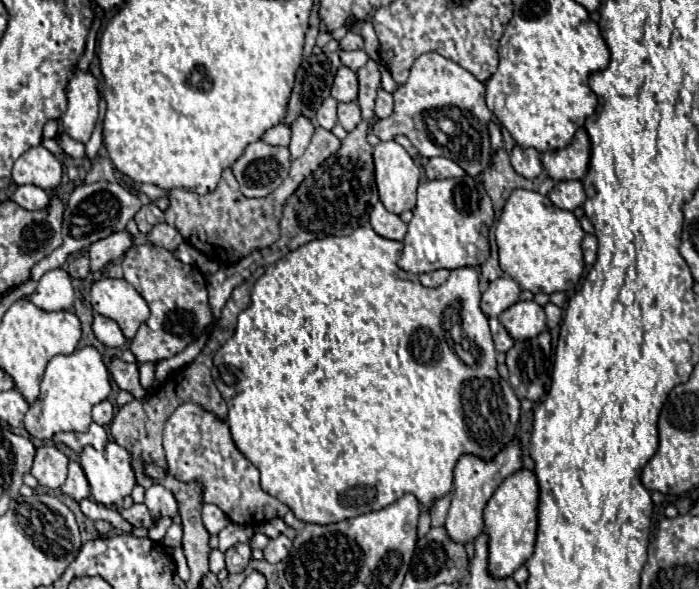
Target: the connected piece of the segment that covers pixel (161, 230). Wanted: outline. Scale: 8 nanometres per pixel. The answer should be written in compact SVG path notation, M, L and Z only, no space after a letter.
M161 222L161 224L157 224L151 232L149 232L149 240L153 242L153 244L157 244L157 246L163 246L163 248L167 248L167 250L177 250L177 246L185 240L183 236L181 236L181 232L175 228L175 226L171 226L171 224L167 224L167 222Z

